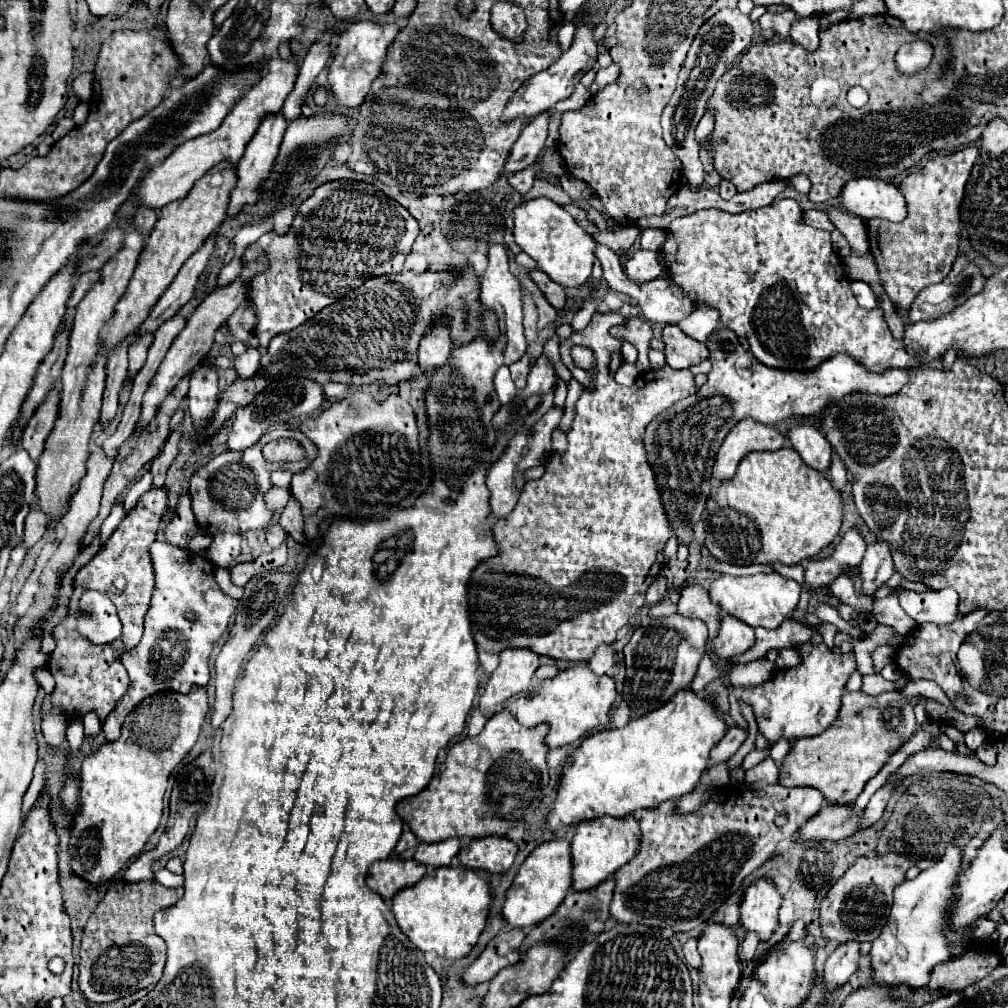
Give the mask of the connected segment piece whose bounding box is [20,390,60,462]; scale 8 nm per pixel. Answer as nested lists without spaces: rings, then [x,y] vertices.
[[[52,390],[48,394],[46,402],[40,404],[40,408],[34,412],[34,416],[30,418],[30,422],[24,428],[20,444],[34,462],[40,458],[40,454],[44,450],[44,442],[50,434],[50,428],[54,426],[54,420],[58,414],[58,402],[60,402],[60,394],[58,394],[58,390]]]

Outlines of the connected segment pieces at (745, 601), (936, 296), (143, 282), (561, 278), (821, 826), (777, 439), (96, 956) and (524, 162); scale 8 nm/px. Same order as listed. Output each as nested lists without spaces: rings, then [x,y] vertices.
[[[776,572],[772,574],[754,574],[754,576],[730,576],[722,574],[710,584],[710,600],[728,612],[730,616],[746,622],[748,626],[762,626],[762,628],[776,628],[788,618],[794,608],[798,606],[802,586],[794,580],[788,580]]]
[[[960,254],[950,274],[940,284],[928,286],[916,296],[910,308],[910,320],[936,320],[938,316],[966,302],[966,298],[970,298],[972,294],[978,294],[984,284],[986,278],[982,276],[980,266],[972,264],[966,254]]]
[[[220,162],[214,168],[210,168],[208,174],[202,176],[184,198],[174,200],[160,210],[158,222],[144,246],[144,252],[140,254],[130,288],[122,296],[122,302],[118,302],[114,318],[102,332],[102,344],[112,348],[124,336],[134,334],[134,330],[138,328],[138,322],[142,322],[142,318],[146,318],[146,314],[150,312],[150,306],[154,306],[154,302],[158,300],[158,294],[162,294],[162,290],[166,290],[166,286],[170,286],[170,282],[174,280],[174,274],[178,274],[182,264],[226,220],[230,192],[234,190],[236,182],[238,182],[236,166],[232,162]]]
[[[550,198],[524,200],[512,210],[512,216],[516,244],[538,262],[538,268],[542,272],[546,272],[556,284],[564,288],[578,288],[586,284],[592,274],[594,248],[598,242],[586,234],[560,204]]]
[[[826,804],[800,830],[800,840],[840,840],[860,830],[866,810],[852,812],[854,804]]]
[[[752,418],[740,420],[734,430],[722,442],[716,462],[714,462],[714,480],[730,480],[734,478],[740,460],[756,450],[778,450],[784,444],[784,436],[776,432],[774,426],[762,426]]]
[[[154,880],[110,884],[82,934],[78,986],[86,1000],[96,1004],[114,1002],[142,988],[152,988],[162,978],[166,942],[154,932],[154,914],[160,908],[174,906],[182,896],[184,888],[170,890]]]
[[[550,110],[534,116],[534,120],[522,130],[520,138],[514,144],[514,150],[510,152],[510,158],[504,166],[504,174],[524,170],[526,166],[534,164],[540,152],[544,150],[544,142],[548,136],[548,124],[550,124]]]

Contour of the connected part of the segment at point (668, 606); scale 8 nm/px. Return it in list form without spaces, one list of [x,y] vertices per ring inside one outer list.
[[[664,598],[664,602],[658,602],[658,604],[650,606],[650,612],[648,614],[654,616],[654,618],[658,618],[658,616],[670,616],[674,612],[676,612],[676,604],[670,602],[668,598]]]

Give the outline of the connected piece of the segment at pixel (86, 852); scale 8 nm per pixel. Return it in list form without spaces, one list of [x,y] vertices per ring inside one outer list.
[[[192,686],[188,694],[178,692],[178,738],[174,738],[170,746],[150,750],[150,746],[142,746],[142,742],[134,742],[134,738],[120,736],[114,742],[104,742],[96,752],[84,758],[80,770],[82,808],[70,832],[70,866],[78,876],[92,884],[108,882],[130,858],[142,852],[160,824],[162,798],[169,776],[194,746],[208,710],[206,688]]]

